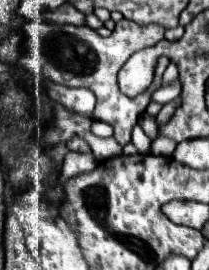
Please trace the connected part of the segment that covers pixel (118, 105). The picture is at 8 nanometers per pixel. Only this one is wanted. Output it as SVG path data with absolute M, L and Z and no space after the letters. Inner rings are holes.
M124 18L124 20L116 22L112 36L102 38L96 30L92 30L88 26L52 24L52 22L40 20L40 22L26 22L22 26L20 34L24 34L22 44L28 50L40 48L40 54L38 54L40 58L22 58L20 56L18 64L22 68L28 68L30 72L36 72L36 74L40 74L40 70L44 70L44 74L40 74L40 76L48 78L50 82L64 84L64 86L84 86L84 88L92 90L96 94L96 108L92 112L92 118L110 124L114 128L114 138L120 142L120 146L126 146L130 142L132 128L138 124L140 116L144 114L146 106L150 104L150 94L162 86L162 76L170 64L170 60L166 56L159 58L150 88L144 90L136 98L128 98L120 92L118 82L116 82L116 74L134 52L160 42L164 38L164 28L156 26L156 24L138 26L136 22L130 22Z

